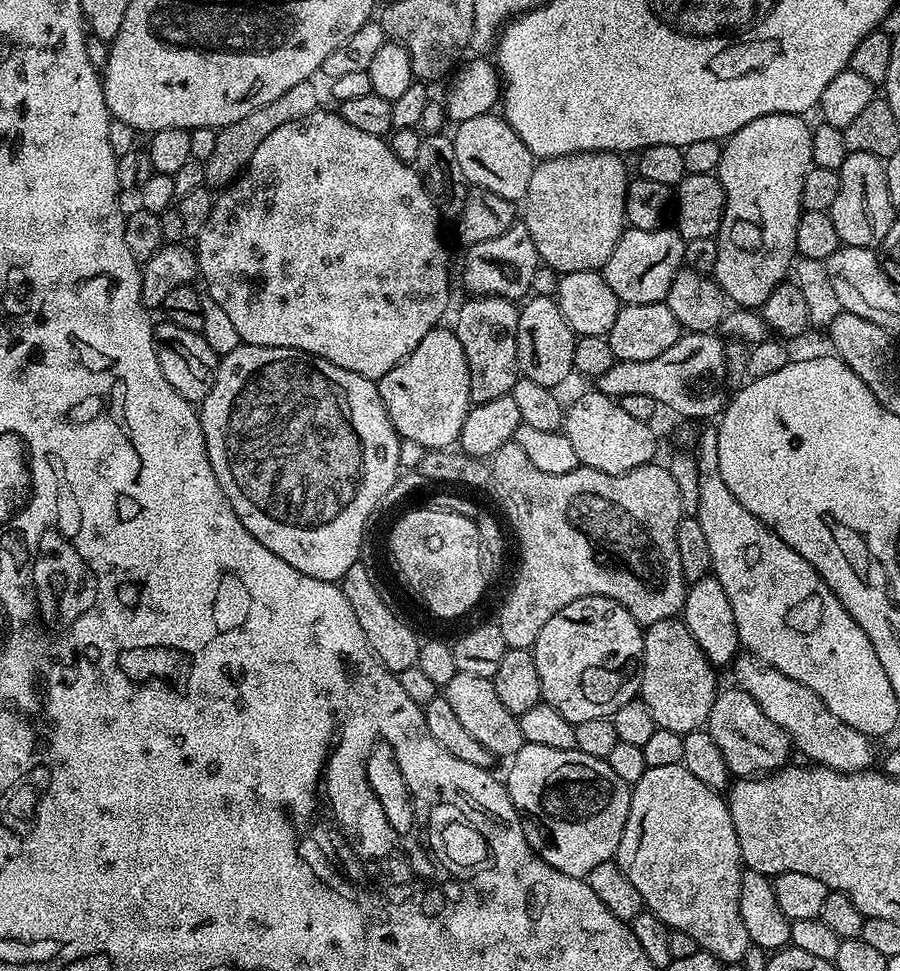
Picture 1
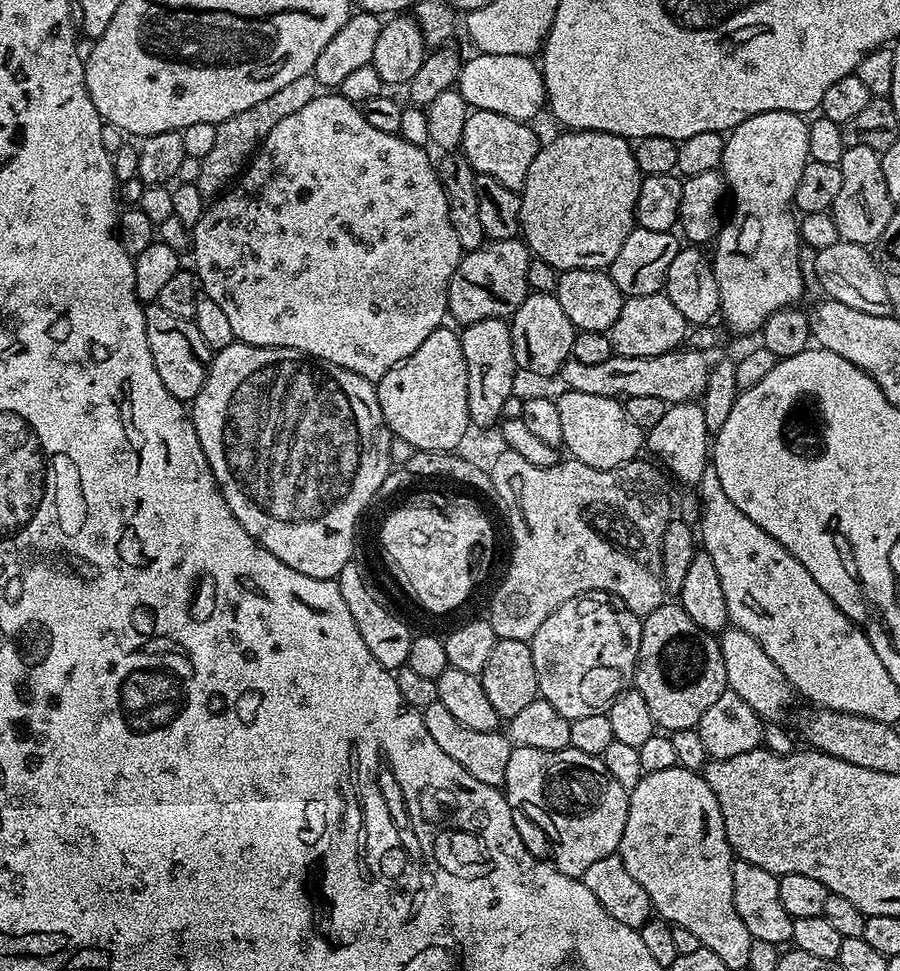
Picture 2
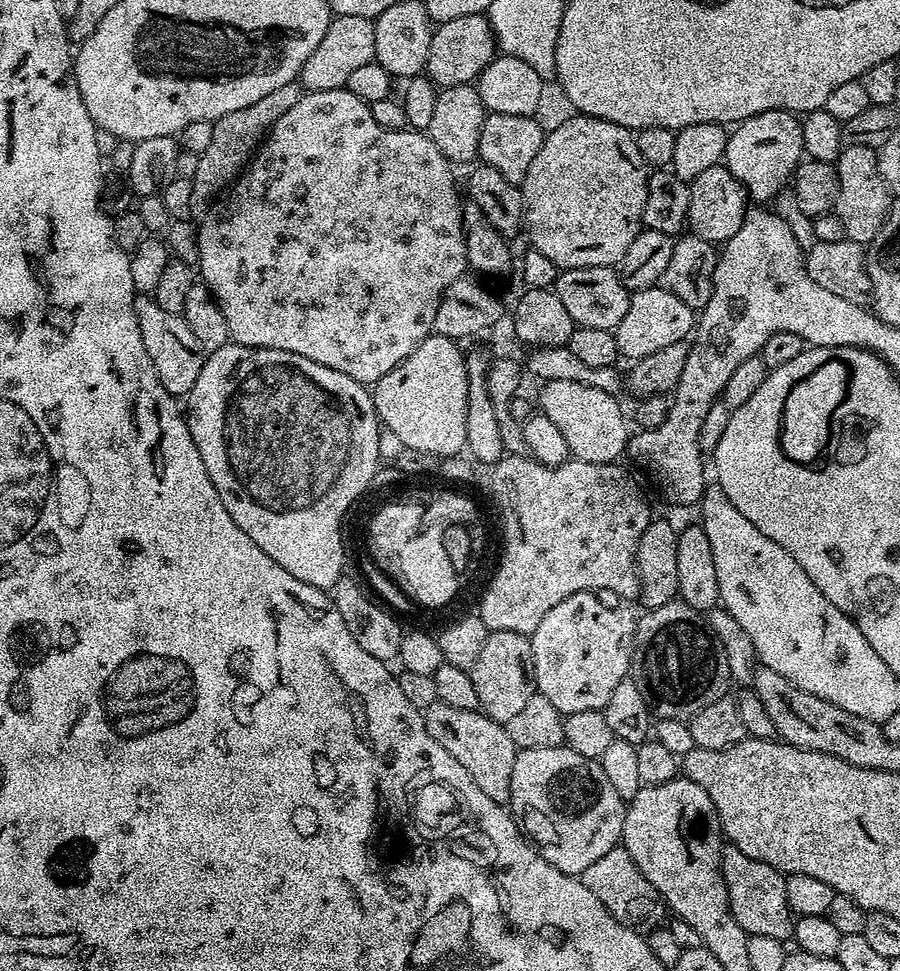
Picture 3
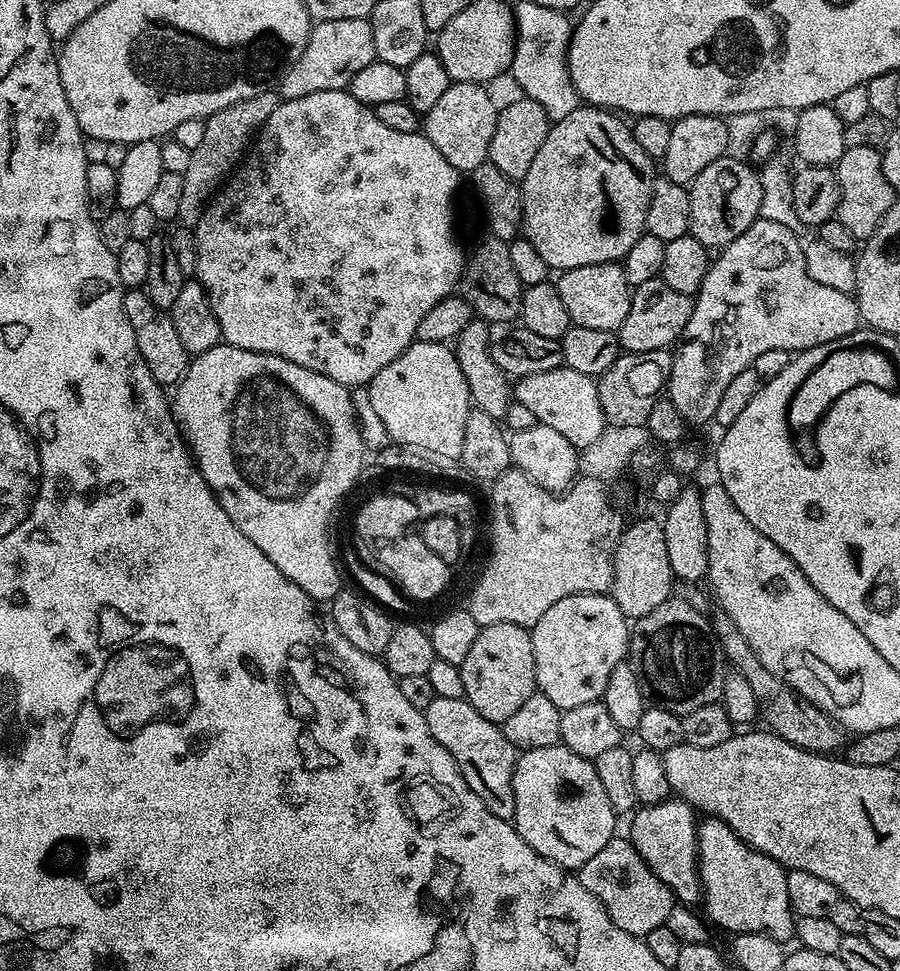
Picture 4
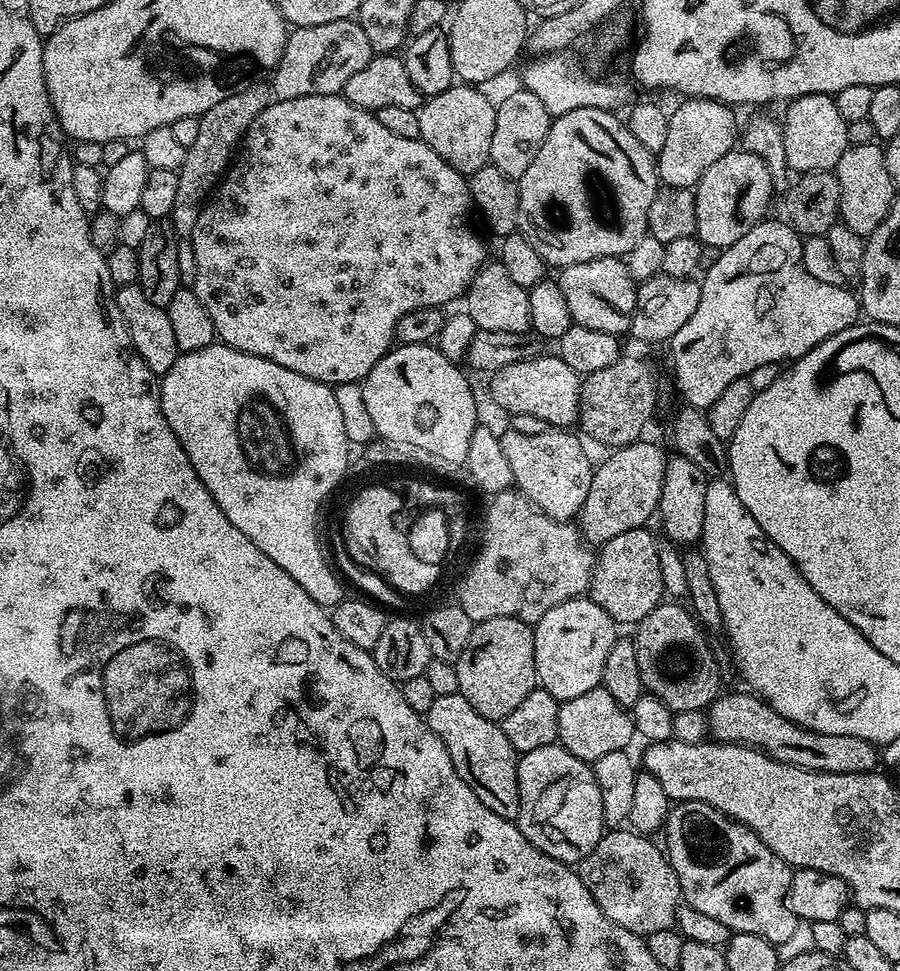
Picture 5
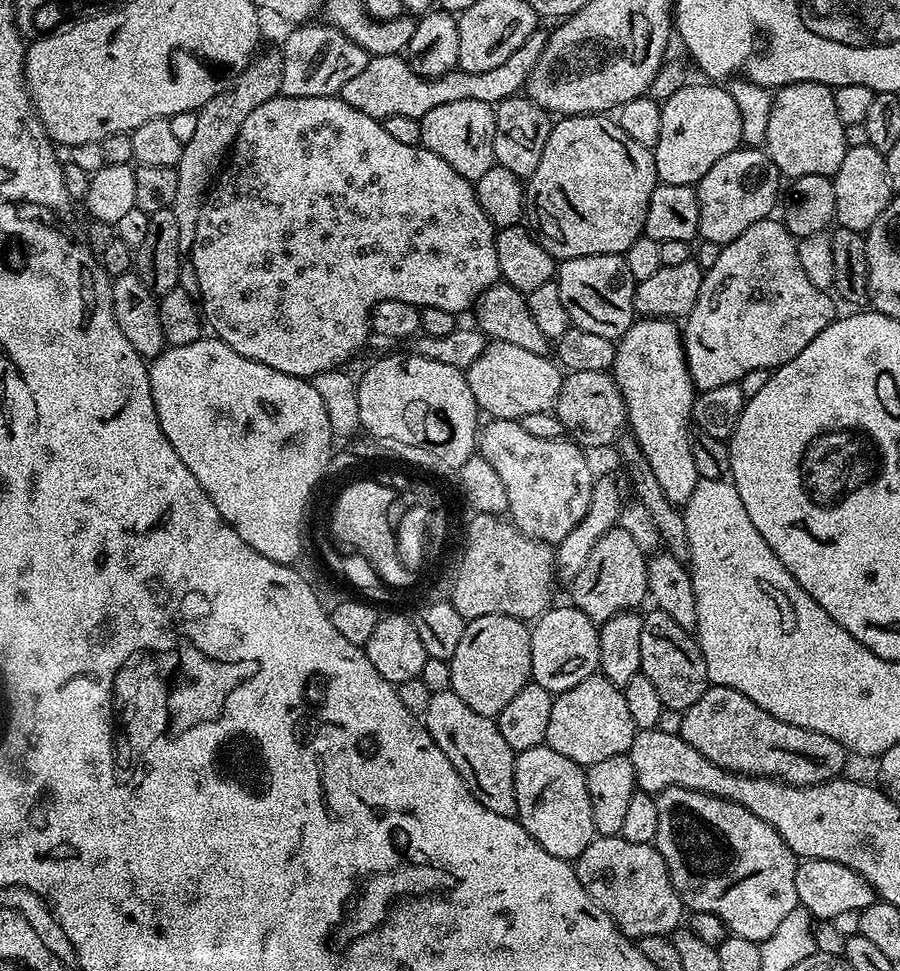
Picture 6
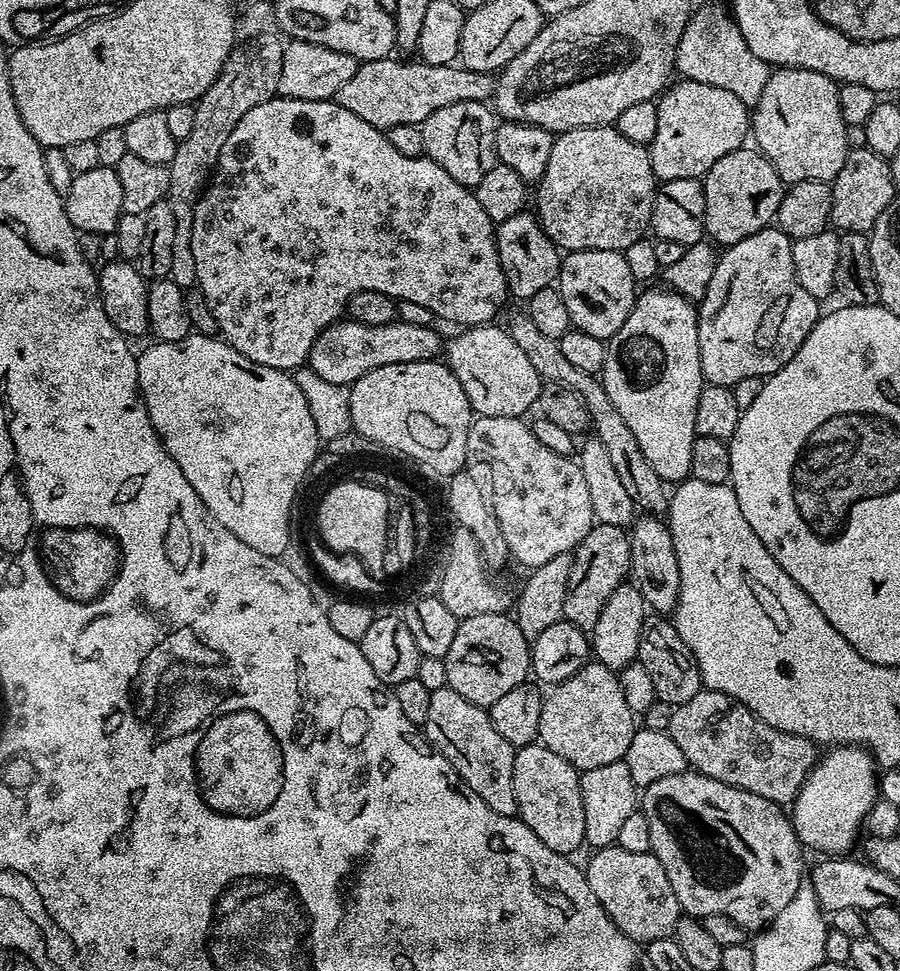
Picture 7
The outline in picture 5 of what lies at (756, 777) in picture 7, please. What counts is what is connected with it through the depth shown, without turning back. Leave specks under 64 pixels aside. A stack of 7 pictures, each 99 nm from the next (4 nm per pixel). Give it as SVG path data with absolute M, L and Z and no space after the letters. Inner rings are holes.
M725 691L708 705L708 736L713 741L722 744L745 744L747 748L757 748L778 762L815 772L862 774L877 771L882 760L881 753L877 745L866 742L866 738L854 738L850 734L822 734L803 728L782 718L782 714L778 714L778 710L770 707L761 697L751 691L743 691Z

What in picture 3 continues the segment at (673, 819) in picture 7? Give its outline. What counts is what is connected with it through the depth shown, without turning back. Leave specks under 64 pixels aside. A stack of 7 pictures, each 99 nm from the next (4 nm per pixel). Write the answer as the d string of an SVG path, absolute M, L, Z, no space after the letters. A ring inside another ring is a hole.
M728 846L723 849L720 857L720 869L728 891L730 910L744 932L749 936L766 935L780 941L791 937L793 917L786 902L784 876L777 868L772 868L766 862L758 862L742 854L742 850Z

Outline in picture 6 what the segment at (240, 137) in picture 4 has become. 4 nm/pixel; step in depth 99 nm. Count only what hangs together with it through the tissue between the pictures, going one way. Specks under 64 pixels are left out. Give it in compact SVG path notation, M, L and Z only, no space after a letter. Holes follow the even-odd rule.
M261 51L253 59L245 72L232 85L200 107L195 133L190 137L190 142L183 145L182 158L175 167L178 174L178 191L174 194L171 207L175 221L178 222L178 246L181 253L188 254L192 251L194 230L198 228L198 214L218 173L226 163L226 157L236 141L242 122L246 122L250 110L258 110L262 102L270 102L270 98L281 95L283 51L263 52Z

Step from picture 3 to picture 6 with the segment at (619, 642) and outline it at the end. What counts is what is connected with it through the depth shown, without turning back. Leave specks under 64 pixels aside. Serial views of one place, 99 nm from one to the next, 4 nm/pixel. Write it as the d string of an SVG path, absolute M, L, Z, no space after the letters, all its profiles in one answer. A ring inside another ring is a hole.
M571 606L549 607L536 617L530 631L530 654L532 655L532 680L547 692L559 694L578 686L586 678L597 675L600 667L600 630L582 610Z

